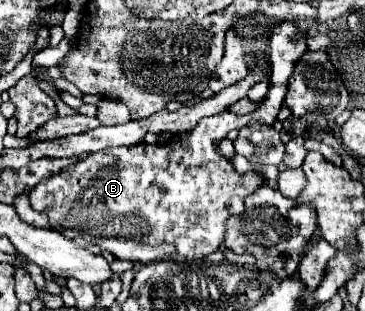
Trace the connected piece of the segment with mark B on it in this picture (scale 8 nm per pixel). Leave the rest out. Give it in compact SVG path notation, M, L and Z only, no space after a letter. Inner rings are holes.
M282 22L272 30L272 38L268 44L270 60L272 60L272 76L266 99L254 112L247 115L230 114L220 112L214 116L206 117L198 128L184 133L172 135L168 142L163 144L134 144L134 146L118 146L118 148L106 148L94 154L88 154L86 158L78 160L76 166L70 166L68 170L54 174L52 178L40 182L29 191L29 200L32 208L38 212L48 214L50 228L64 234L66 238L76 236L88 236L88 242L104 246L104 250L110 250L116 258L130 260L130 262L154 262L154 260L198 260L218 250L220 242L226 234L226 222L232 216L238 216L244 212L244 198L252 194L258 186L264 184L264 178L258 172L248 172L240 176L232 162L218 154L214 144L227 137L231 130L239 130L248 124L248 118L260 120L266 124L272 124L276 118L287 92L288 80L294 74L296 58L304 54L306 40L302 30L296 22Z

